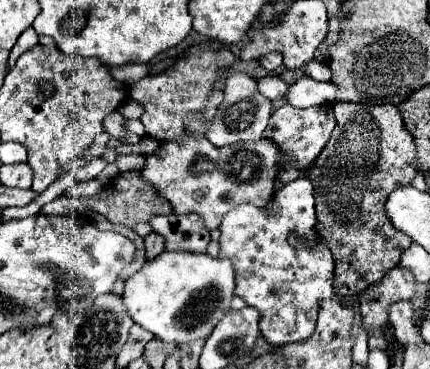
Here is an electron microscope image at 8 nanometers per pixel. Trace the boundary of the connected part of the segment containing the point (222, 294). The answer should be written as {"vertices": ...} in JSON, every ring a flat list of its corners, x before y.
{"vertices":[[163,251,127,279,123,303,137,325,165,343,179,345,205,339,225,313,231,311,233,297,235,269,229,259,211,257,207,253]]}

